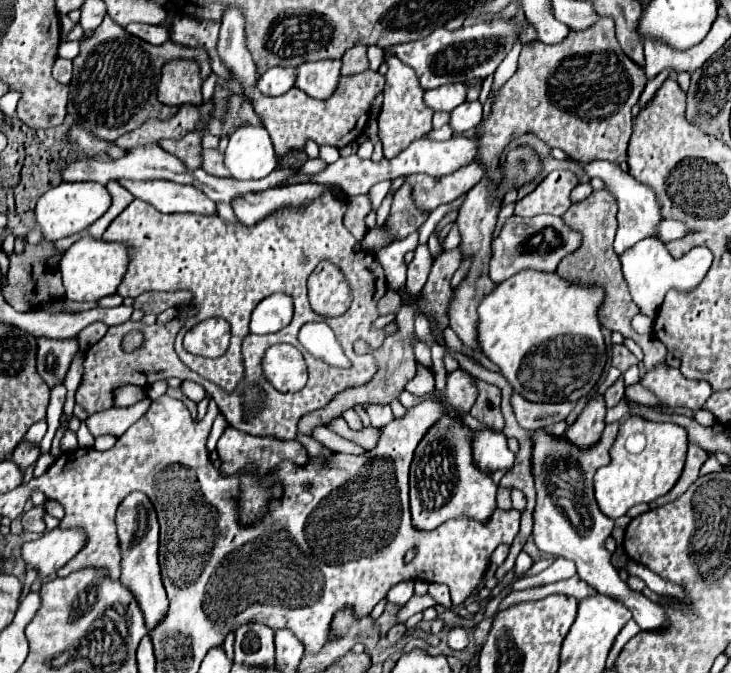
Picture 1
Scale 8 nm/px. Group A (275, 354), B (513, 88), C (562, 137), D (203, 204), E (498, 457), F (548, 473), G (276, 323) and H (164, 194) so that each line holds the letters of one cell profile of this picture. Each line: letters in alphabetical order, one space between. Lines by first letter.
A
B C
D H
E
F
G

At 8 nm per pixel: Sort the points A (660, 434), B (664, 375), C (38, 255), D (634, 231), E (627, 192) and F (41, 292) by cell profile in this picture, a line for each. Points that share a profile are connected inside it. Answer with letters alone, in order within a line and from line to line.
A
B
C F
D E

